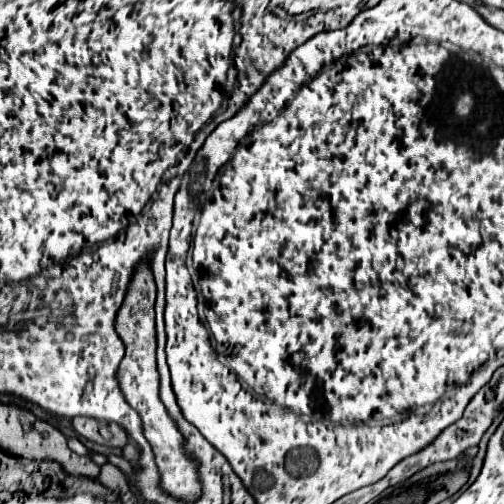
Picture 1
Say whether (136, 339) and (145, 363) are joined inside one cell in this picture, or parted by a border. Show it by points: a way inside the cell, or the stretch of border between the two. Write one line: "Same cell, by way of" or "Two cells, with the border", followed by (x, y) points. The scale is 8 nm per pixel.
Same cell, by way of (149, 349)

